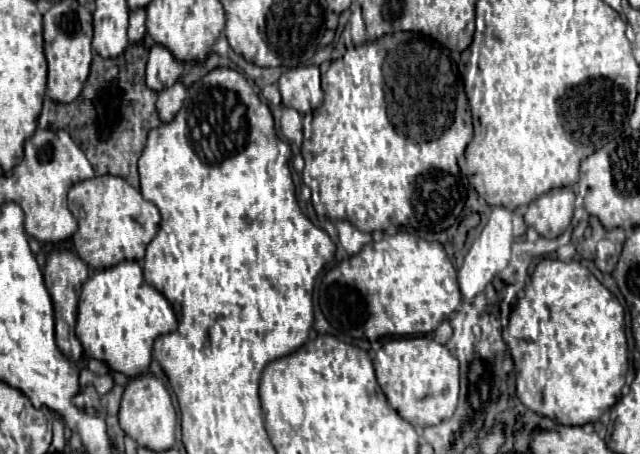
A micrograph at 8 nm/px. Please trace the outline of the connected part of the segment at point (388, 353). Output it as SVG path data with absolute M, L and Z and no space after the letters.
M431 335L389 340L377 351L373 364L389 404L415 428L435 426L453 416L459 396L459 362Z

